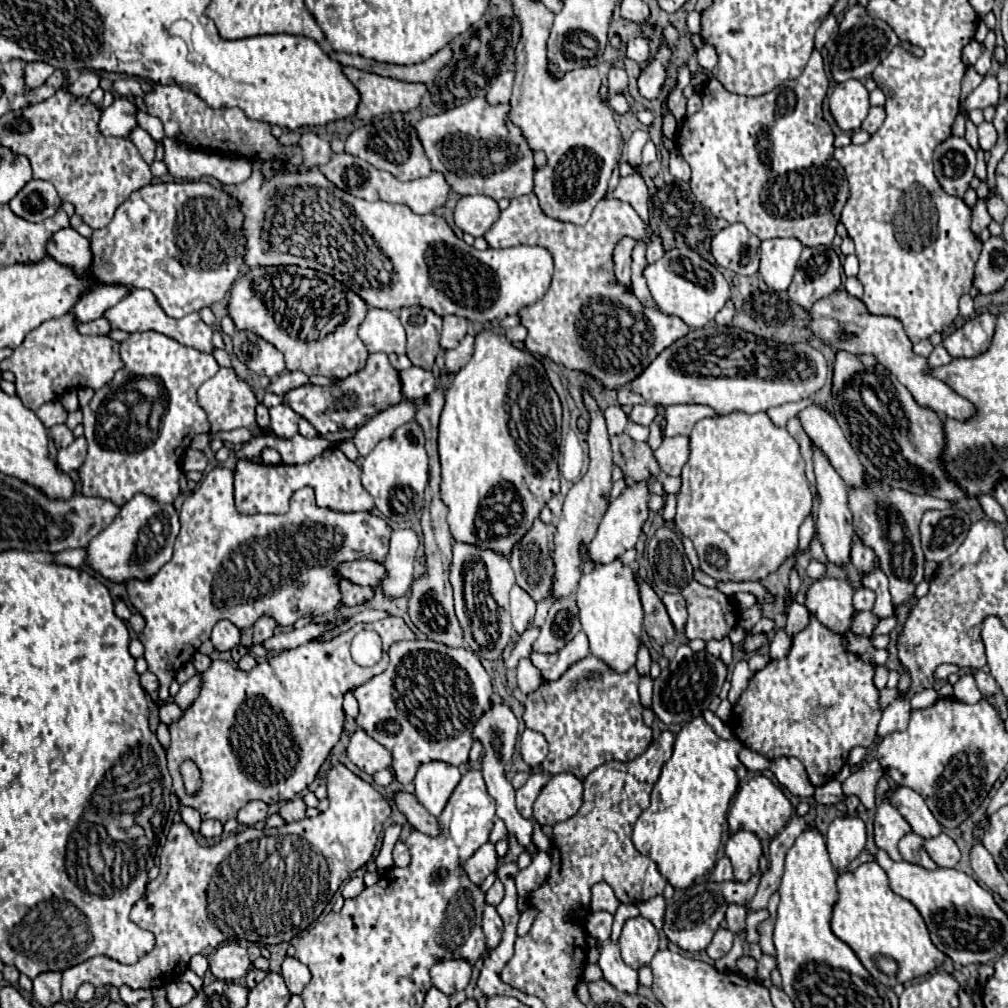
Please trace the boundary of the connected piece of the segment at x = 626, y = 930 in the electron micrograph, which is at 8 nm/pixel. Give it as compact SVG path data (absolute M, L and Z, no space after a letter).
M631 917L625 921L621 937L619 937L621 957L623 961L633 967L641 969L643 965L649 965L653 955L659 949L659 935L651 921L645 917Z

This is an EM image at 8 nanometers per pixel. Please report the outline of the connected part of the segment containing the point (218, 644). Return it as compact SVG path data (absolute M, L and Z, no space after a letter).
M219 621L213 627L211 633L211 643L215 645L217 651L231 651L233 647L239 645L239 629L231 621Z

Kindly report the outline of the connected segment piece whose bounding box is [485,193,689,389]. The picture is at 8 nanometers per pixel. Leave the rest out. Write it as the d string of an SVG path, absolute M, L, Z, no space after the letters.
M533 193L511 199L509 209L501 211L499 221L485 233L485 241L491 249L497 249L497 247L505 249L505 247L517 247L517 245L539 245L539 247L545 247L553 257L555 271L553 271L553 279L551 279L551 285L545 297L539 299L535 305L527 305L519 311L519 319L527 329L527 337L523 341L527 351L549 357L557 365L565 365L567 369L575 369L579 373L591 375L593 379L601 381L605 387L611 387L611 389L619 389L627 385L663 349L667 349L673 341L689 333L689 327L681 319L669 317L661 311L645 309L635 295L627 293L625 287L621 287L615 281L611 253L613 253L615 243L625 235L637 241L641 241L645 235L645 223L641 221L641 217L635 213L635 209L629 203L615 201L615 199L599 201L591 219L583 227L577 227L573 223L561 223L561 221L547 217L539 209L539 203Z

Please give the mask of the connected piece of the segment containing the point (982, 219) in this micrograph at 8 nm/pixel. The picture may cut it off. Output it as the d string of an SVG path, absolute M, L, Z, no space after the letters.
M977 201L977 205L971 209L971 233L979 239L979 235L981 235L981 231L991 223L993 219L991 219L991 215L987 213L987 205L985 205L985 201Z

